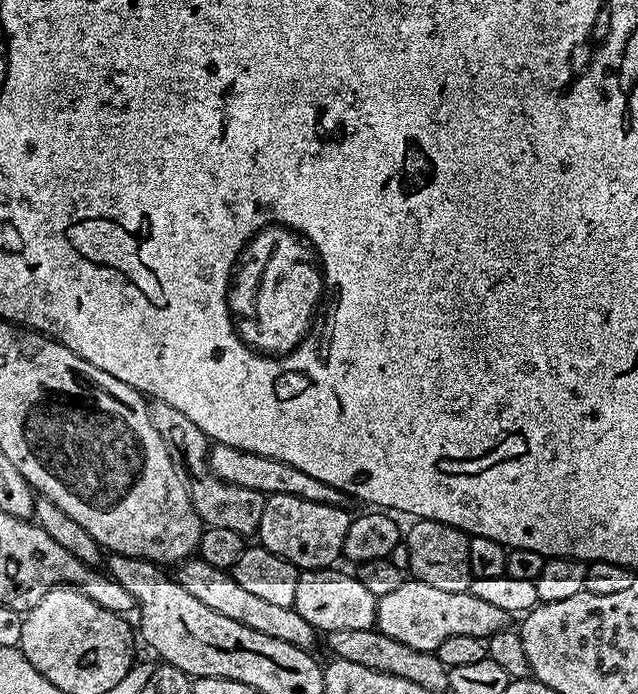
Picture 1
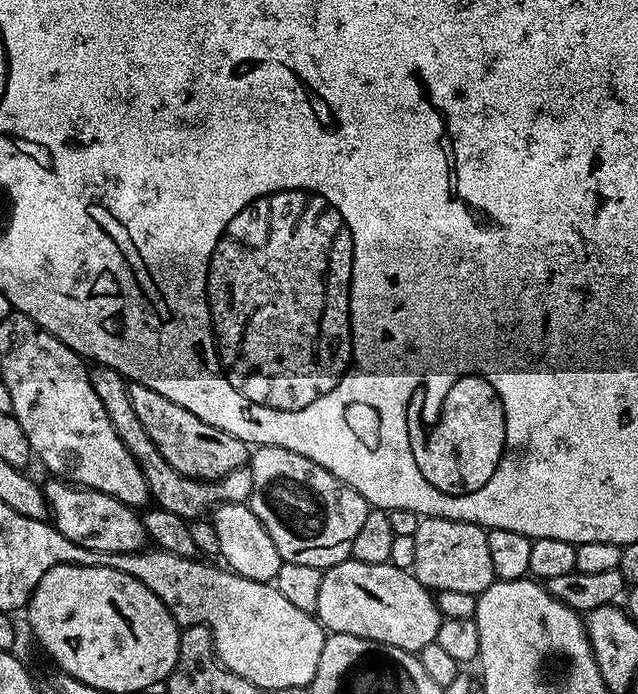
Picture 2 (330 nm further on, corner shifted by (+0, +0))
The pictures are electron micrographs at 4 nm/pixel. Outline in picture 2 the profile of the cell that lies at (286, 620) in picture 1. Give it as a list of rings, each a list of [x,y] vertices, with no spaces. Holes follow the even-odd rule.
[[[48,478],[43,482],[42,489],[44,501],[48,504],[50,523],[60,531],[62,538],[70,538],[70,542],[86,550],[106,554],[138,552],[149,543],[143,519],[132,513],[135,512],[133,505],[123,504],[110,494],[69,484],[67,480],[59,478]]]

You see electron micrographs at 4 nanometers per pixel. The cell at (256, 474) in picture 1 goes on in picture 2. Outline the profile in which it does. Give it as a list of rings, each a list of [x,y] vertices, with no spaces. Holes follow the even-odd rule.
[[[132,382],[127,387],[130,407],[138,422],[142,422],[142,430],[146,430],[158,454],[162,454],[162,458],[166,458],[166,462],[174,466],[178,474],[195,480],[221,480],[230,470],[247,465],[250,459],[249,445],[202,422],[202,418],[194,418],[190,410],[182,410],[178,402],[170,402],[170,398],[158,394],[158,390],[150,390],[150,386]]]

